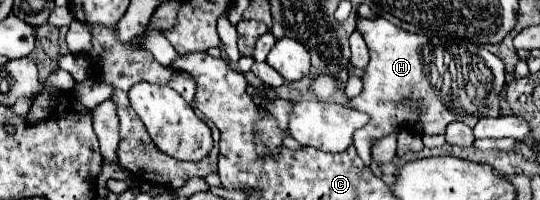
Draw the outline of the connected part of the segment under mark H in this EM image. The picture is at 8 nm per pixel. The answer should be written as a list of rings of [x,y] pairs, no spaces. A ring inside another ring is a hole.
[[[359,18],[357,20],[357,32],[363,36],[371,60],[361,76],[363,82],[363,90],[359,96],[355,96],[349,106],[361,112],[369,114],[369,122],[359,128],[353,134],[353,146],[357,148],[359,158],[363,160],[365,166],[371,164],[371,144],[379,138],[385,138],[405,126],[413,126],[415,132],[419,132],[421,136],[425,134],[445,134],[447,124],[451,122],[465,122],[467,126],[475,126],[479,122],[479,118],[485,116],[499,116],[499,92],[505,84],[505,66],[503,62],[491,54],[485,46],[475,46],[471,42],[465,40],[451,40],[445,36],[423,36],[423,34],[411,34],[405,32],[401,28],[397,28],[395,24],[387,22],[385,18],[375,18],[375,20],[365,20]],[[453,58],[453,78],[449,74],[449,62]]]

